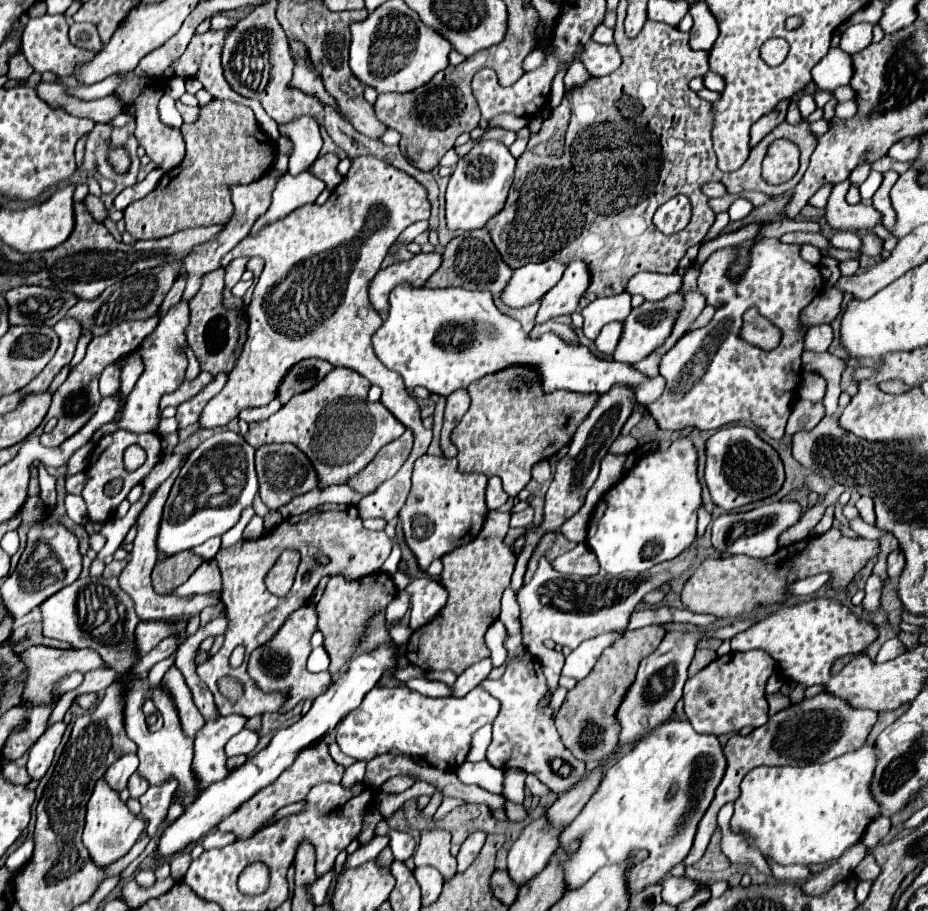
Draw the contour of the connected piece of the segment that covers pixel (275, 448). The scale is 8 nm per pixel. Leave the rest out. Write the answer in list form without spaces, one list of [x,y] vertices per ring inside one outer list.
[[[267,444],[255,452],[255,466],[259,478],[259,494],[267,508],[277,510],[291,498],[317,488],[317,476],[307,456],[293,444]]]

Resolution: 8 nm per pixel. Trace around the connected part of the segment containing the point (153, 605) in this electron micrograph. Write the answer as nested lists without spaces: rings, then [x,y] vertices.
[[[179,468],[157,488],[155,496],[149,500],[149,504],[141,512],[141,516],[137,520],[137,536],[135,536],[135,542],[133,542],[135,546],[133,546],[133,552],[131,552],[131,560],[127,562],[125,570],[119,576],[119,584],[133,598],[135,610],[141,616],[141,620],[189,620],[193,614],[201,612],[201,608],[219,604],[219,598],[209,596],[209,594],[205,594],[205,596],[187,596],[187,598],[185,596],[159,596],[151,586],[151,570],[153,570],[153,566],[157,562],[155,536],[157,536],[163,504],[165,504],[165,500],[169,496],[169,490],[171,490],[171,486],[173,486],[173,482],[177,478],[177,472],[179,472]]]

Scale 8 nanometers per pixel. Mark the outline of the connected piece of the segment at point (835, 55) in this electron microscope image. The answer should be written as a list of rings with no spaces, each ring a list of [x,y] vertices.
[[[831,48],[829,54],[813,68],[813,80],[819,88],[833,92],[851,82],[851,58],[841,48]]]

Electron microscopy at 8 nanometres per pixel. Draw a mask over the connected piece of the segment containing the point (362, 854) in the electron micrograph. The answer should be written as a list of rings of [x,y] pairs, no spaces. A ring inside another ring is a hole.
[[[389,835],[373,837],[369,843],[360,846],[353,854],[347,856],[344,866],[346,865],[347,868],[356,868],[370,859],[374,859],[389,845],[389,842]]]

